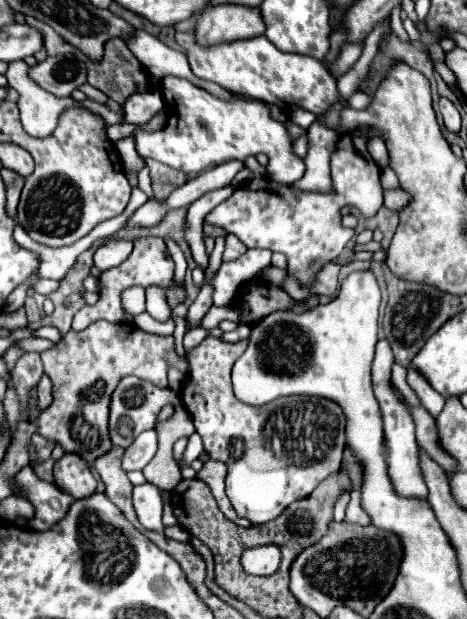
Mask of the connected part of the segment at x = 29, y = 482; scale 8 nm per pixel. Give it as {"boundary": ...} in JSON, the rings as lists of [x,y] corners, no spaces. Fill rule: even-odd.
{"boundary":[[[30,465],[20,469],[16,475],[16,485],[22,495],[36,507],[36,515],[28,523],[32,531],[48,531],[68,513],[68,507],[72,505],[72,499],[58,491],[54,483],[40,481]]]}

